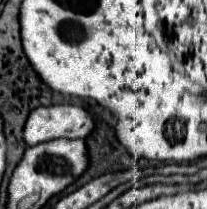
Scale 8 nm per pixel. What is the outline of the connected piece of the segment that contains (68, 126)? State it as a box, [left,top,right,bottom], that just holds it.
[23,104,95,146]

